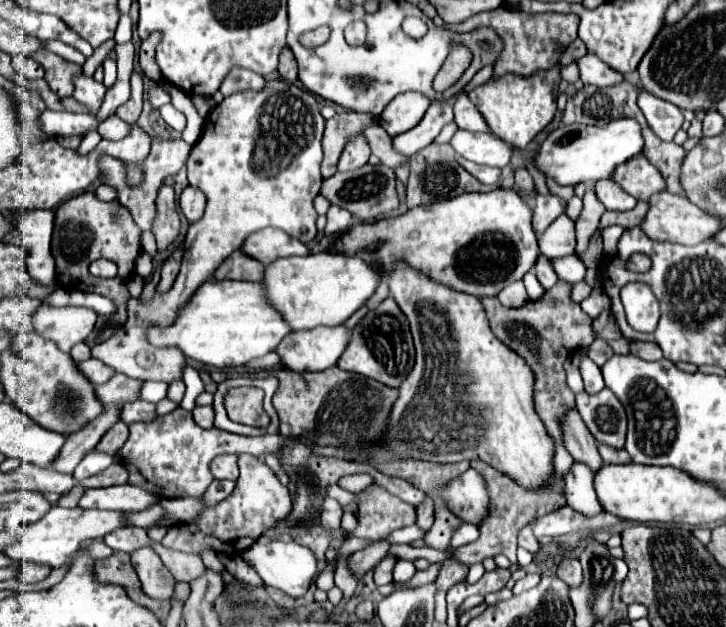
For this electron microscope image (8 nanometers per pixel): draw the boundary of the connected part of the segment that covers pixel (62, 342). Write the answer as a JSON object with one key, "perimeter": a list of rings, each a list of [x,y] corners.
{"perimeter":[[[40,304],[30,322],[36,322],[36,330],[42,338],[52,338],[62,352],[70,352],[74,344],[94,330],[98,316],[90,308],[82,306],[52,306]]]}

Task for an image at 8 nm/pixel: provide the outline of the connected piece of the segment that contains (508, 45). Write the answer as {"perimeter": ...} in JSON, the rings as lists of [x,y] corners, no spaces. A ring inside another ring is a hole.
{"perimeter":[[[504,4],[504,6],[498,6],[496,10],[474,14],[460,24],[444,24],[444,28],[454,30],[454,32],[466,32],[466,26],[496,28],[496,32],[500,32],[500,38],[504,40],[504,52],[500,54],[500,60],[496,62],[494,74],[492,74],[492,78],[498,78],[508,72],[520,74],[520,76],[530,76],[538,70],[556,66],[560,52],[578,38],[578,22],[580,22],[580,18],[576,14],[558,14],[558,12],[528,14],[524,10],[514,10]]]}

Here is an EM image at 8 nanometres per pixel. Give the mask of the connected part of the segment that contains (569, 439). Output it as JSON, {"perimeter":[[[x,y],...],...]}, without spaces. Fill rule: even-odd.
{"perimeter":[[[576,406],[570,408],[560,418],[560,430],[562,430],[564,448],[572,454],[572,458],[578,460],[578,462],[588,464],[592,468],[592,472],[598,472],[598,468],[604,464],[600,454],[598,454],[598,442],[588,432],[588,428],[582,422]]]}

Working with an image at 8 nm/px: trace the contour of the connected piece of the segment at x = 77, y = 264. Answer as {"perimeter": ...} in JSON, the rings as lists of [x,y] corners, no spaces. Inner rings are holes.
{"perimeter":[[[88,190],[62,202],[56,208],[52,236],[52,252],[56,256],[56,280],[64,288],[78,288],[86,292],[94,290],[110,298],[118,310],[118,316],[110,318],[110,324],[124,324],[126,320],[126,300],[130,294],[124,286],[124,280],[134,274],[134,258],[140,250],[140,228],[118,200],[102,202],[96,198],[94,192]],[[98,258],[108,258],[116,262],[118,276],[114,280],[98,280],[88,272],[88,264]]]}

